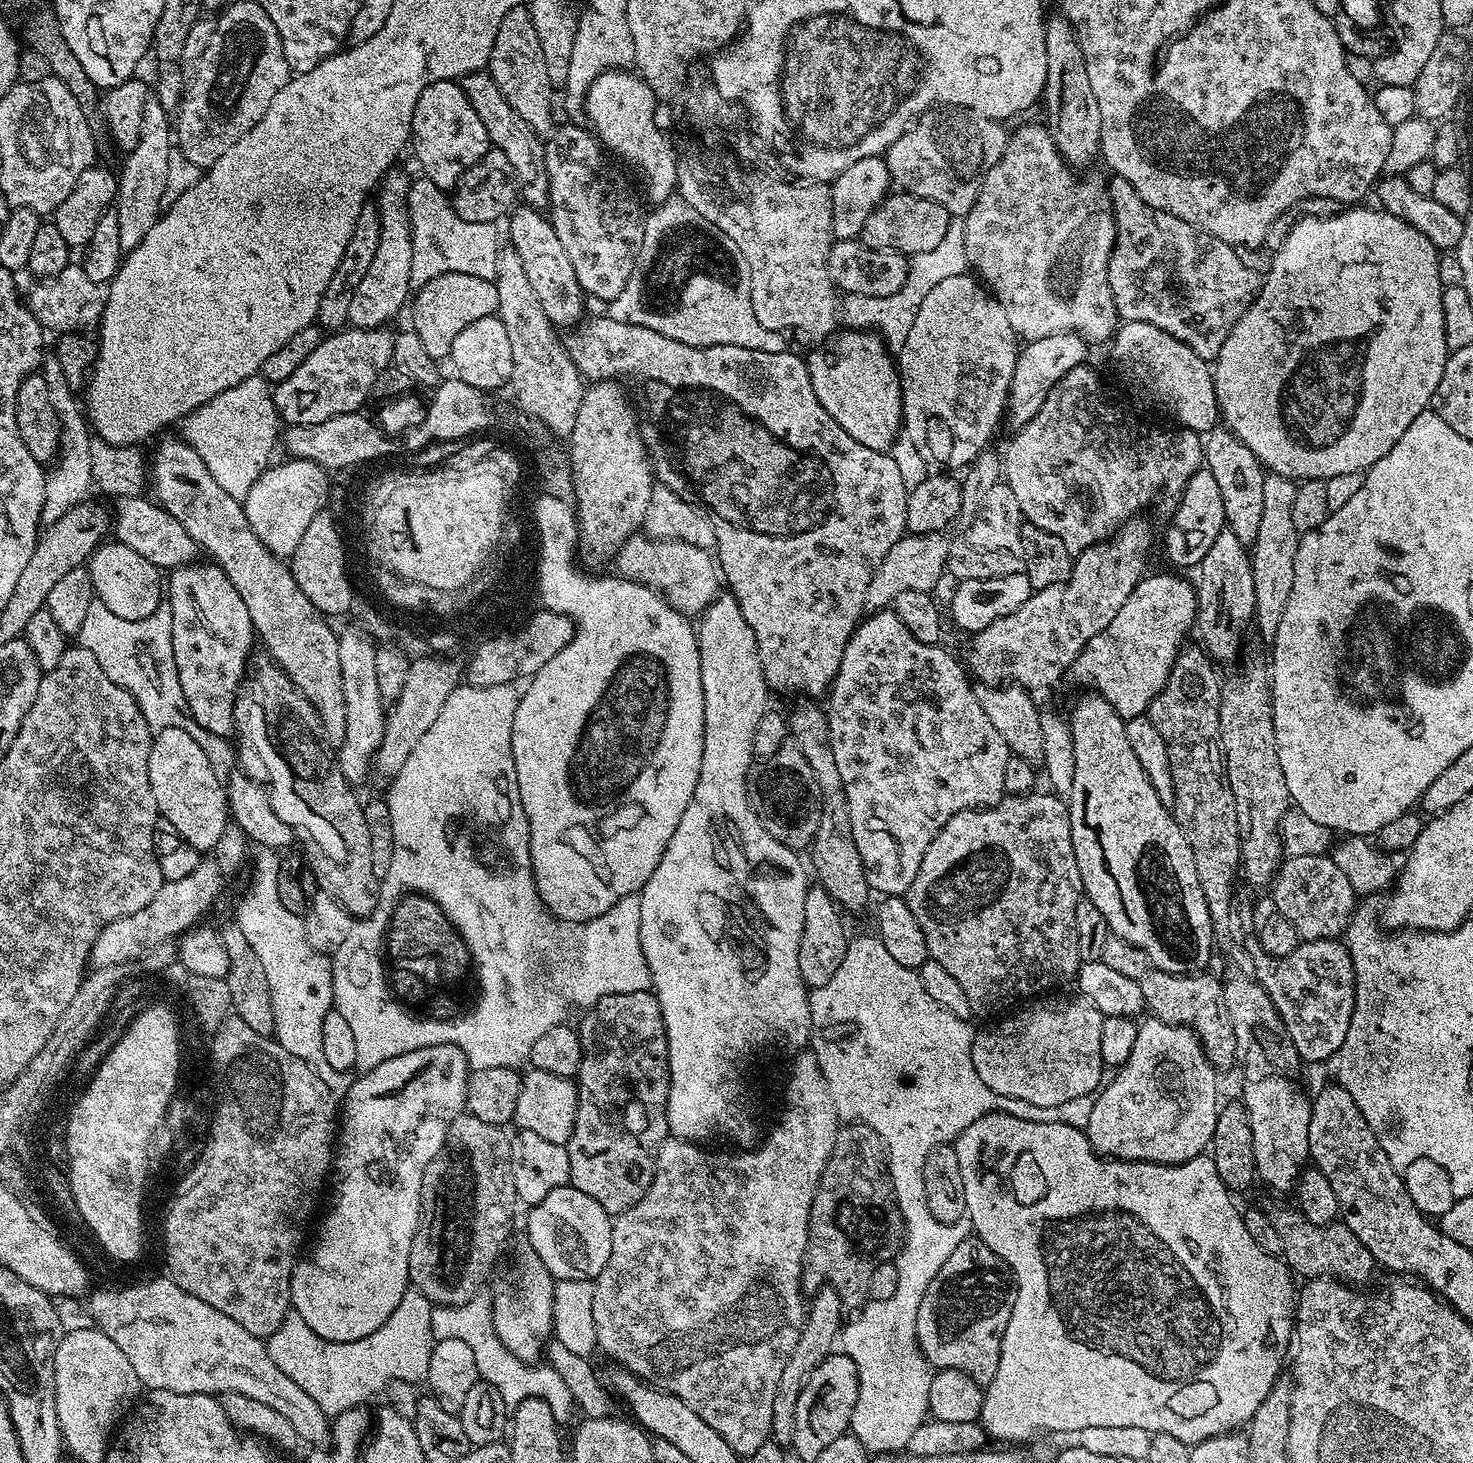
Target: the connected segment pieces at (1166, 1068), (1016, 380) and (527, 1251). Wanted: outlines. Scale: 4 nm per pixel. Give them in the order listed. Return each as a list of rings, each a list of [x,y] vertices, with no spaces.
[[[1148,1018],[1146,1022],[1143,1021],[1138,1030],[1138,1039],[1134,1042],[1134,1051],[1130,1053],[1130,1058],[1126,1058],[1122,1067],[1115,1069],[1113,1076],[1116,1077],[1113,1078],[1112,1084],[1105,1083],[1095,1093],[1094,1110],[1091,1111],[1089,1126],[1086,1129],[1086,1135],[1089,1142],[1092,1143],[1094,1151],[1113,1160],[1137,1160],[1143,1164],[1185,1164],[1186,1161],[1201,1155],[1211,1145],[1218,1111],[1218,1103],[1216,1104],[1216,1076],[1218,1076],[1218,1072],[1206,1058],[1200,1045],[1200,1039],[1186,1026],[1167,1024],[1155,1018]]]
[[[1077,332],[1050,334],[1050,338],[1027,341],[1016,353],[1014,378],[1010,382],[1006,405],[1006,424],[1009,424],[1012,430],[1024,428],[1030,422],[1030,418],[1034,418],[1038,410],[1042,410],[1046,394],[1050,394],[1050,390],[1054,390],[1054,386],[1062,382],[1066,374],[1070,374],[1070,370],[1074,370],[1089,359],[1088,348],[1089,341],[1082,339]]]
[[[530,1246],[523,1247],[517,1250],[508,1273],[490,1290],[490,1297],[494,1330],[502,1345],[522,1362],[535,1365],[545,1355],[546,1345],[553,1335],[552,1311],[557,1281],[536,1251]]]

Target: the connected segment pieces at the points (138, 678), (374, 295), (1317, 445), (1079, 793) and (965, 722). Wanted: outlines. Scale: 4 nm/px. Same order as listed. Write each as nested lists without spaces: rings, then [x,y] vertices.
[[[95,598],[86,609],[86,618],[82,621],[82,630],[78,637],[79,647],[90,650],[98,658],[98,666],[106,670],[106,678],[122,686],[138,702],[144,712],[149,728],[181,728],[186,730],[206,750],[214,774],[222,778],[233,775],[236,764],[236,752],[222,736],[210,734],[188,714],[186,698],[182,694],[182,682],[178,682],[178,666],[174,662],[174,642],[172,641],[172,612],[167,606],[161,606],[150,618],[127,620],[118,618],[106,610],[106,606]]]
[[[389,171],[378,185],[378,207],[380,209],[380,233],[378,234],[378,251],[374,253],[374,262],[370,262],[370,270],[366,270],[362,282],[358,282],[358,291],[354,294],[350,305],[348,324],[354,328],[385,327],[400,312],[400,307],[407,305],[413,291],[410,282],[410,262],[412,261],[412,223],[408,217],[408,190],[410,176],[404,172]]]
[[[1364,206],[1349,207],[1330,218],[1307,216],[1293,226],[1286,242],[1275,249],[1272,268],[1260,285],[1256,301],[1248,307],[1246,314],[1242,314],[1242,318],[1238,318],[1214,361],[1216,400],[1220,403],[1223,423],[1239,440],[1246,442],[1250,450],[1254,450],[1261,464],[1274,476],[1285,476],[1297,482],[1328,481],[1338,474],[1367,472],[1374,462],[1378,462],[1378,458],[1385,456],[1395,446],[1402,434],[1406,434],[1406,426],[1410,426],[1410,422],[1414,422],[1414,418],[1418,418],[1418,414],[1431,405],[1434,390],[1438,390],[1438,382],[1442,382],[1442,370],[1448,361],[1450,349],[1446,346],[1446,330],[1442,320],[1445,287],[1438,278],[1441,253],[1430,242],[1430,238],[1426,238],[1426,234],[1418,234],[1414,226],[1394,218],[1394,214],[1376,206],[1360,207]]]
[[[1084,694],[1072,708],[1070,715],[1070,727],[1072,741],[1074,742],[1074,786],[1066,797],[1068,817],[1070,818],[1070,830],[1074,842],[1074,858],[1078,858],[1078,874],[1082,878],[1084,887],[1083,895],[1106,917],[1109,933],[1118,938],[1126,938],[1138,950],[1146,950],[1146,958],[1150,958],[1153,968],[1163,972],[1177,972],[1183,976],[1191,976],[1194,972],[1203,972],[1212,960],[1212,944],[1214,945],[1214,933],[1210,910],[1206,906],[1206,898],[1202,894],[1202,882],[1198,882],[1198,866],[1194,866],[1194,850],[1190,850],[1190,842],[1186,842],[1186,834],[1181,830],[1175,815],[1170,811],[1169,805],[1164,804],[1158,798],[1154,786],[1150,786],[1150,778],[1146,778],[1146,770],[1142,770],[1142,762],[1138,762],[1134,755],[1134,749],[1126,738],[1126,726],[1124,719],[1114,710],[1110,702],[1106,702],[1104,696]]]
[[[876,610],[865,615],[857,624],[850,642],[846,642],[846,650],[842,654],[842,662],[838,666],[838,674],[832,679],[832,687],[827,693],[826,711],[830,726],[830,746],[834,746],[834,762],[838,762],[838,774],[842,774],[842,786],[846,790],[846,806],[850,806],[850,826],[854,830],[854,842],[858,842],[858,854],[862,854],[862,866],[866,870],[866,882],[873,893],[880,892],[881,897],[904,896],[910,890],[910,882],[918,878],[918,868],[922,866],[922,858],[926,858],[926,850],[930,850],[930,842],[938,838],[938,832],[954,814],[965,812],[971,808],[992,808],[1006,793],[1006,762],[1010,755],[1006,746],[1006,738],[998,730],[994,730],[994,722],[986,718],[986,710],[982,710],[982,702],[976,697],[974,684],[968,681],[964,668],[940,644],[918,642],[902,618],[894,610]]]

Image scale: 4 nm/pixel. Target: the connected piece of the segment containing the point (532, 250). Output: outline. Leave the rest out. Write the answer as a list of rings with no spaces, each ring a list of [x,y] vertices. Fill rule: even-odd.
[[[520,206],[507,217],[507,224],[509,236],[507,239],[522,258],[527,277],[530,278],[550,322],[557,329],[564,330],[573,322],[585,319],[586,293],[580,289],[578,274],[574,274],[574,265],[570,262],[566,250],[562,250],[562,241],[558,238],[551,219],[539,208]]]

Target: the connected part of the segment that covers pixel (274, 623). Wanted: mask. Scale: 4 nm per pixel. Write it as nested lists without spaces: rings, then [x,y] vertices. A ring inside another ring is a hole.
[[[177,438],[161,442],[156,462],[150,468],[150,478],[156,482],[160,507],[182,522],[186,534],[190,534],[203,551],[205,548],[226,578],[234,582],[234,590],[242,594],[242,602],[246,602],[246,610],[250,610],[253,633],[259,643],[260,640],[264,643],[263,651],[287,674],[290,682],[302,690],[314,710],[318,710],[326,742],[333,750],[339,750],[346,738],[346,698],[342,695],[337,629],[332,629],[324,613],[302,594],[291,567],[266,550],[246,518],[243,503],[218,486],[206,462],[202,462],[187,440]]]

